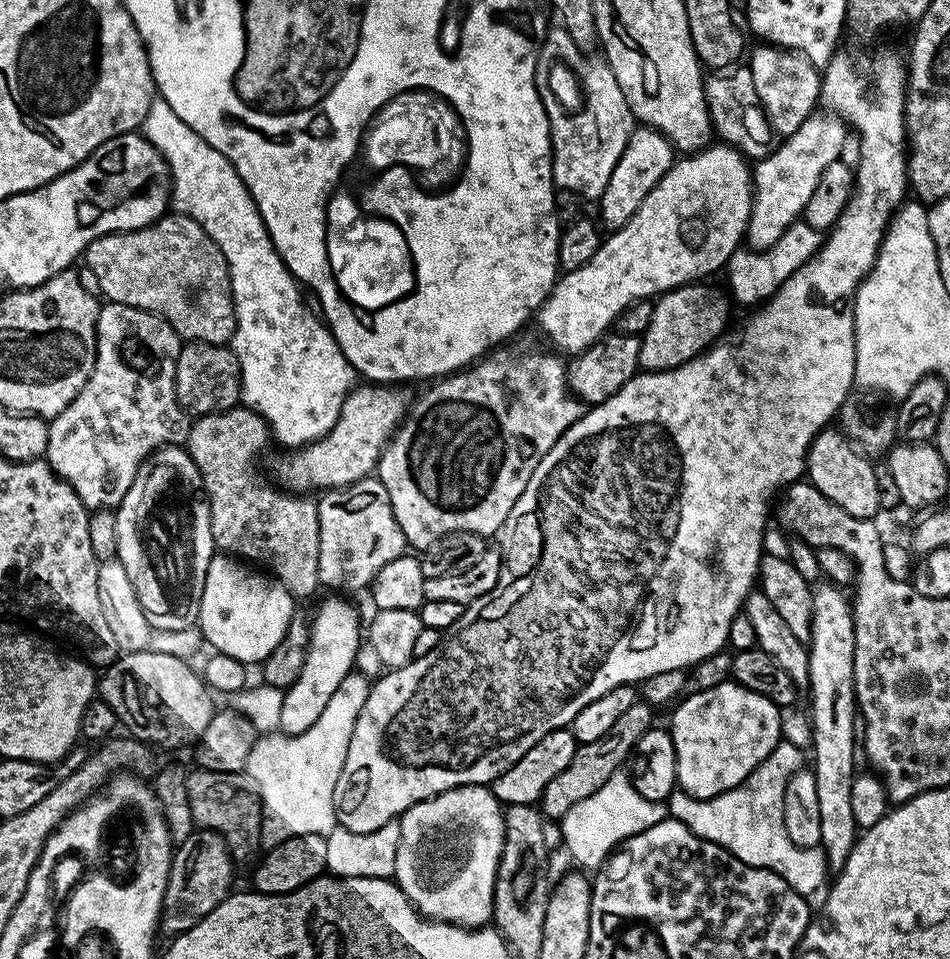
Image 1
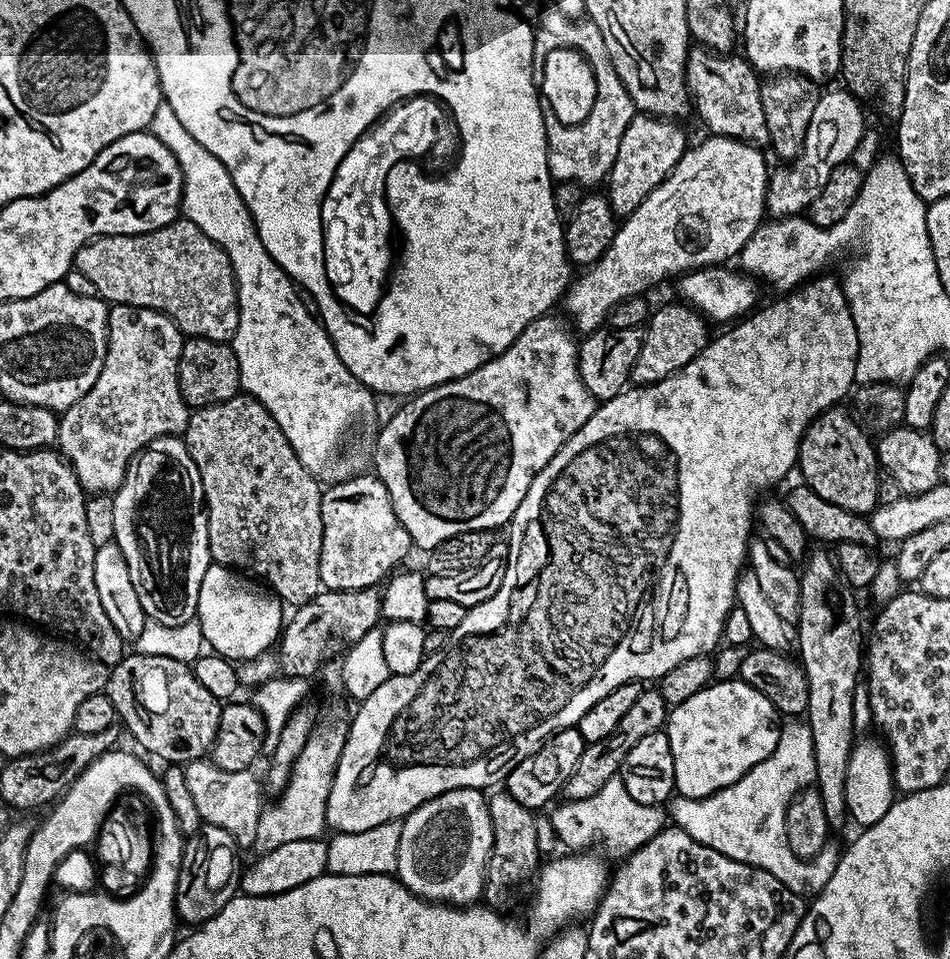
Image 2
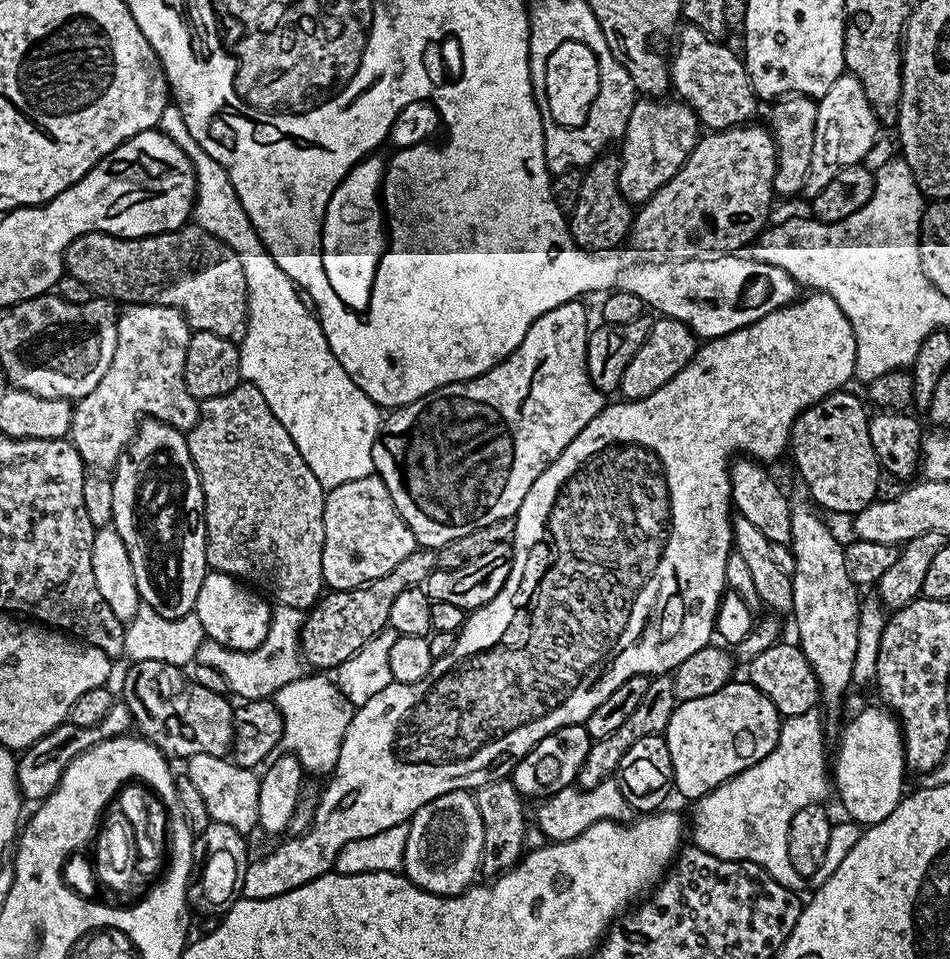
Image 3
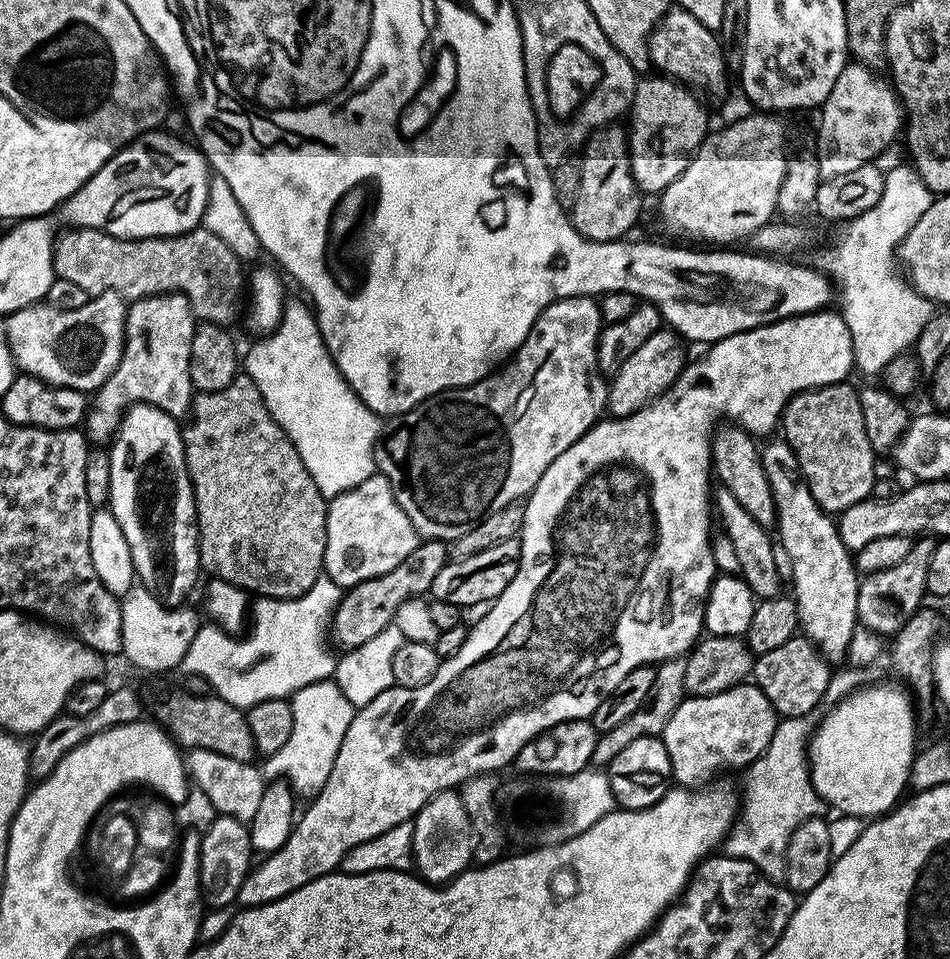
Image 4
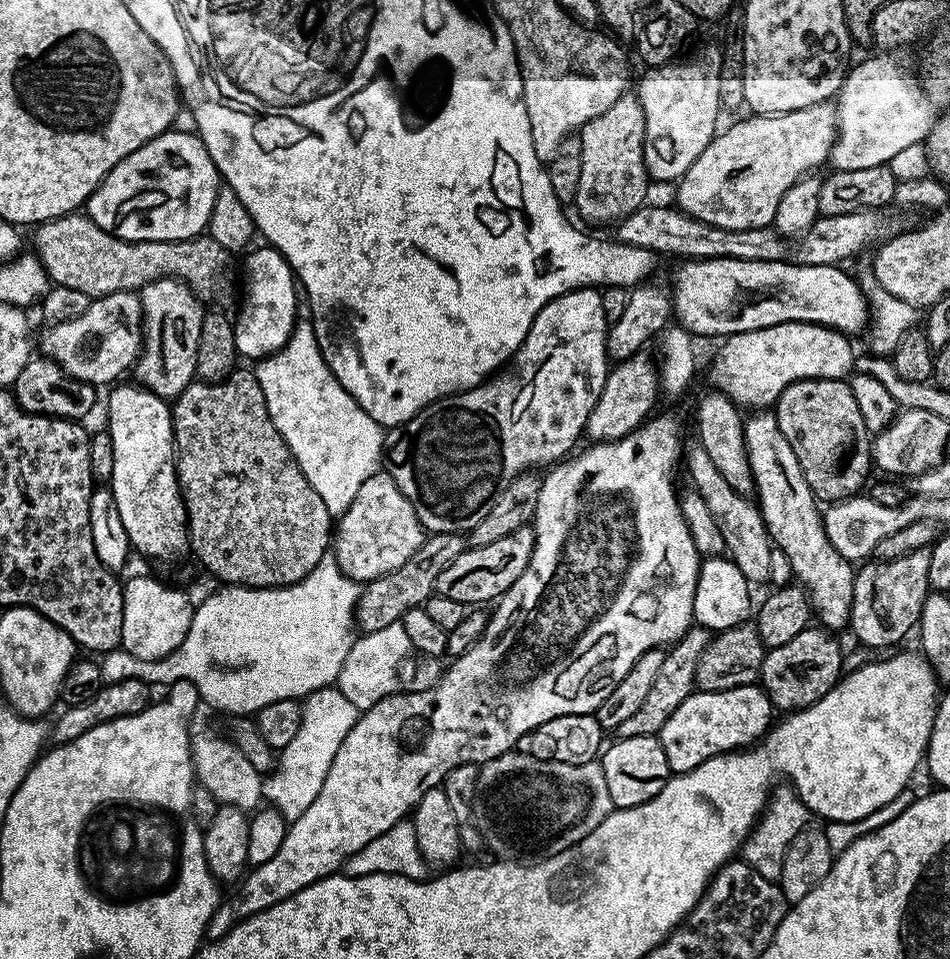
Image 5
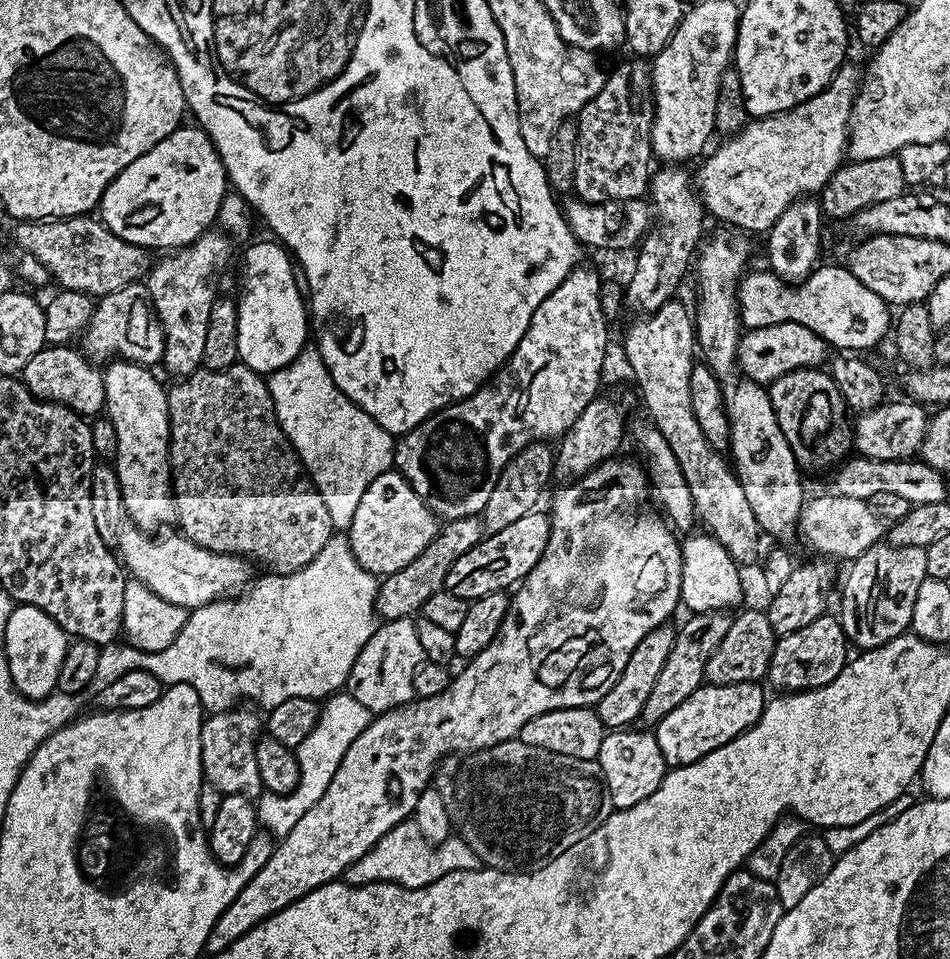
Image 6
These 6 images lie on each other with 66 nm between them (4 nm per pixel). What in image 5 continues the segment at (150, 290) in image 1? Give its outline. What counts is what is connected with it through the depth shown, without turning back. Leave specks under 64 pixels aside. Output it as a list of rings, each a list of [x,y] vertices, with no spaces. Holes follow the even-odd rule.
[[[69,214],[57,220],[45,220],[35,225],[32,236],[34,255],[40,259],[40,265],[53,285],[70,286],[70,290],[82,290],[89,298],[109,296],[115,292],[139,293],[155,280],[180,280],[197,298],[208,306],[220,310],[231,309],[238,296],[238,272],[232,269],[233,253],[218,246],[212,237],[201,234],[190,240],[123,240],[98,226],[86,214]]]

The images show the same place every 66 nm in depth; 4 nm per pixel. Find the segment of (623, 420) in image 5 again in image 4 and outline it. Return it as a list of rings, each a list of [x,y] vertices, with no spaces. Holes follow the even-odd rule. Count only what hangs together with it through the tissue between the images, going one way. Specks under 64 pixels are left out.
[[[671,330],[650,334],[650,338],[646,338],[646,342],[642,342],[642,346],[638,346],[634,354],[630,354],[618,374],[611,377],[608,384],[607,411],[616,418],[629,416],[663,396],[684,369],[686,357],[683,346],[685,347],[681,337]]]

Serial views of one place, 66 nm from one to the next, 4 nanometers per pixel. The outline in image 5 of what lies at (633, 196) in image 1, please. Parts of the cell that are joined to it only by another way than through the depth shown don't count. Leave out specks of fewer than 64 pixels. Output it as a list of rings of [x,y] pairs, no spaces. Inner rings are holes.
[[[714,46],[705,50],[701,60],[649,67],[637,84],[635,81],[634,95],[640,100],[646,122],[644,166],[653,181],[679,181],[717,136],[716,123],[722,115],[718,96],[719,60],[720,48]]]

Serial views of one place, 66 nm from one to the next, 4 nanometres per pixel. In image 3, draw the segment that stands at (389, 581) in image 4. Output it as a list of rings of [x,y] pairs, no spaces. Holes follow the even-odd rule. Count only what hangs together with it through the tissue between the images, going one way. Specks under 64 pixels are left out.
[[[432,550],[411,552],[390,574],[382,574],[382,578],[371,580],[363,588],[351,590],[328,590],[320,599],[307,609],[300,626],[300,654],[305,665],[312,670],[336,670],[340,664],[357,654],[372,638],[388,628],[390,606],[394,598],[402,590],[418,588],[436,567],[436,553]]]

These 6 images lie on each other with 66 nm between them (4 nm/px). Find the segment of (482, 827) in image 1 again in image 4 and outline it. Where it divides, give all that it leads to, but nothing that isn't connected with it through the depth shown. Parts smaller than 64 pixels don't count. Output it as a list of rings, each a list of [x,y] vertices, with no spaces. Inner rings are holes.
[[[459,791],[439,792],[431,800],[427,800],[422,810],[416,813],[412,825],[412,859],[421,880],[427,880],[433,886],[443,886],[455,880],[469,867],[468,862],[473,859],[477,836]]]

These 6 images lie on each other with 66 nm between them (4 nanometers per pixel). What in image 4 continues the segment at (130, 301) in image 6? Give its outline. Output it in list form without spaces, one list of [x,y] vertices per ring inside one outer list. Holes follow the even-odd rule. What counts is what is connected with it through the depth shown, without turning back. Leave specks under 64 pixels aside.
[[[107,292],[91,297],[86,306],[78,306],[78,310],[62,310],[47,302],[31,304],[17,312],[9,312],[3,321],[2,330],[8,339],[12,357],[16,360],[16,367],[21,373],[36,376],[39,380],[45,380],[54,386],[92,394],[104,385],[106,378],[110,378],[110,374],[122,358],[127,317],[128,304],[124,297]]]

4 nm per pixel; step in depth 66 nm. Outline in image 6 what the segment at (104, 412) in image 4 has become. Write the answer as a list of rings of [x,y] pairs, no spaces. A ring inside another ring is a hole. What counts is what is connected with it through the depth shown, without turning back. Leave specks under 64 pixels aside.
[[[209,230],[197,238],[193,244],[177,248],[165,260],[151,265],[146,276],[148,296],[152,300],[153,313],[158,317],[160,329],[164,332],[164,358],[162,368],[173,372],[173,377],[183,378],[196,371],[202,364],[202,349],[206,346],[206,322],[210,322],[210,306],[214,299],[212,279],[216,276],[216,268],[220,268],[228,260],[229,237],[219,230]]]

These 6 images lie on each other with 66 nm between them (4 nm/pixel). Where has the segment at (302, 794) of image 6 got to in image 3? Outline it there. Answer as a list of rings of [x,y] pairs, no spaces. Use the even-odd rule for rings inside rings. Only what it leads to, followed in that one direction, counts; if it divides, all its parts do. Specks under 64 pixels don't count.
[[[302,674],[294,682],[278,689],[274,697],[275,706],[284,719],[283,747],[288,747],[285,749],[295,756],[297,762],[300,763],[300,767],[308,774],[312,774],[312,772],[325,772],[325,774],[328,774],[335,769],[338,754],[342,750],[342,738],[350,726],[354,711],[353,704],[347,700],[346,694],[339,689],[338,684],[331,679],[328,681],[324,676],[327,675]]]

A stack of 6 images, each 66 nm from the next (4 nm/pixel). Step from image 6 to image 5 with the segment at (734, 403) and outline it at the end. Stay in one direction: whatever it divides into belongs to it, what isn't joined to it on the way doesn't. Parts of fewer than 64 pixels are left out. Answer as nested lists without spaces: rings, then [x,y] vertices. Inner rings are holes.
[[[760,410],[749,415],[744,421],[744,437],[750,458],[750,470],[756,483],[754,496],[758,501],[764,525],[768,528],[768,535],[772,537],[773,545],[780,548],[789,559],[793,577],[806,591],[815,619],[829,630],[847,629],[849,627],[848,619],[852,613],[856,572],[850,561],[842,558],[842,554],[838,554],[838,550],[834,550],[834,546],[830,546],[830,538],[826,538],[824,520],[816,496],[810,490],[810,486],[802,474],[802,466],[798,466],[798,458],[794,458],[794,450],[790,450],[790,442],[786,442],[786,434],[782,434],[782,430],[778,430],[775,411]]]

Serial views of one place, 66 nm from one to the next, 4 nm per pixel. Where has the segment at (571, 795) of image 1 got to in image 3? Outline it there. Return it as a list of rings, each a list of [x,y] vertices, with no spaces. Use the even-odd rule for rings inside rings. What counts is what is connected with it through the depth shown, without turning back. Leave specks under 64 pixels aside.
[[[661,674],[649,679],[646,694],[642,698],[642,702],[638,702],[638,710],[634,710],[634,714],[630,714],[630,718],[626,718],[626,722],[622,722],[622,726],[618,726],[618,730],[614,730],[614,734],[606,734],[606,738],[592,741],[590,754],[586,754],[586,762],[582,762],[578,777],[579,787],[593,788],[613,779],[616,775],[616,767],[622,762],[622,754],[626,754],[626,750],[630,750],[630,746],[634,746],[634,742],[647,736],[659,736],[665,732],[677,703],[671,675]]]

